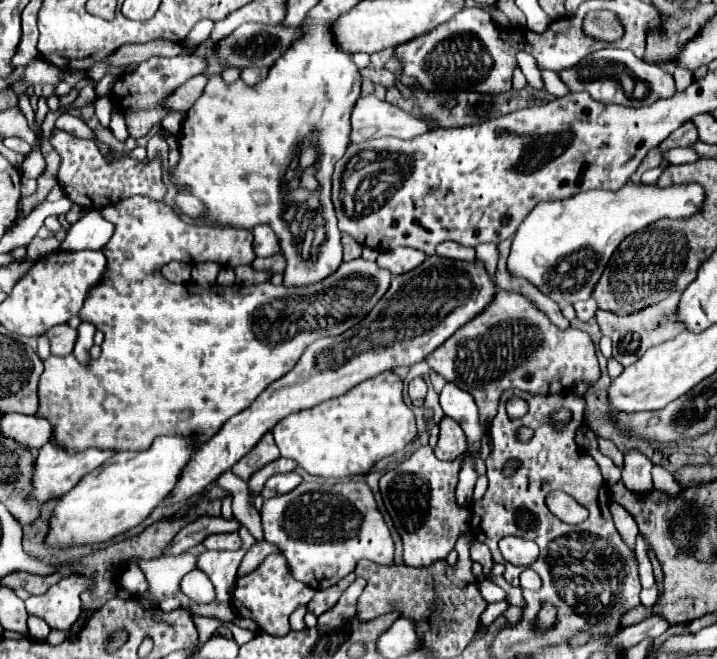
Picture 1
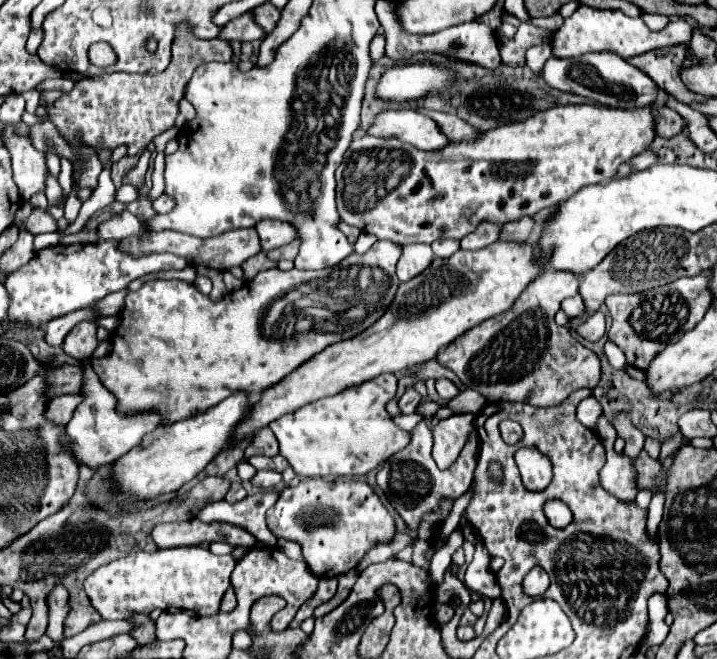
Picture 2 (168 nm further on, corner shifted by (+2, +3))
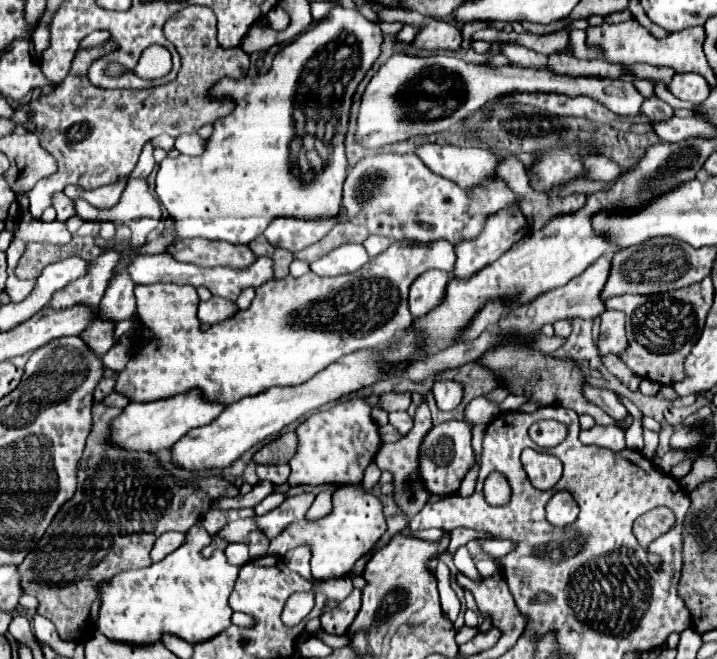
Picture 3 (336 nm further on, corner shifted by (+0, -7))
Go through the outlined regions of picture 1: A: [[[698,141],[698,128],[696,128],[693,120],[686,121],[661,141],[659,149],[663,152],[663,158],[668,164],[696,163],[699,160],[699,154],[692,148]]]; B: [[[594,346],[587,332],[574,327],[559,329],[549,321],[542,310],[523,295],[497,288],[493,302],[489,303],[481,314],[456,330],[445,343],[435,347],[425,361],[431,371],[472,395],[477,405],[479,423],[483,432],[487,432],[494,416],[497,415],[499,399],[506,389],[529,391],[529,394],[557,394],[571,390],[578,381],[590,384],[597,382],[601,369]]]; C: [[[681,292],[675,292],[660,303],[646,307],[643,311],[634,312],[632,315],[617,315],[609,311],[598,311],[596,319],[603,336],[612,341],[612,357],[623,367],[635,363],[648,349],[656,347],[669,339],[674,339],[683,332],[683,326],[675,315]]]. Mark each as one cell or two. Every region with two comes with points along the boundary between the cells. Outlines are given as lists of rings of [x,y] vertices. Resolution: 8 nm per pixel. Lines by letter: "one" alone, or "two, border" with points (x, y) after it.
A: two, border (691, 149), (689, 147), (677, 147), (663, 152)
B: one
C: one

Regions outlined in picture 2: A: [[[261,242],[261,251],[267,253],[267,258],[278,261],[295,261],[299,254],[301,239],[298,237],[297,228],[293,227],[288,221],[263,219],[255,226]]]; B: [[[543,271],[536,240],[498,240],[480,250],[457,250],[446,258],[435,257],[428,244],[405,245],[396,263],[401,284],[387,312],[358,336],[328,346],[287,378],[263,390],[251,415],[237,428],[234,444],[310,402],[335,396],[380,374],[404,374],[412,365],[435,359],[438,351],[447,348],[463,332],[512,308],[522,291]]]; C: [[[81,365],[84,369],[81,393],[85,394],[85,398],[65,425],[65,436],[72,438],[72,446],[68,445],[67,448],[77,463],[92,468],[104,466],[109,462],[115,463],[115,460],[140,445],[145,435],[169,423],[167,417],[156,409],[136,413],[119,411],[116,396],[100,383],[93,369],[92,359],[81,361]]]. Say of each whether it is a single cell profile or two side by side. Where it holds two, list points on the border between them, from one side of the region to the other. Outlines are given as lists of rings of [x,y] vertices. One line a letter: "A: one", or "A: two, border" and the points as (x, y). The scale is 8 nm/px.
A: two, border (297, 237), (281, 245), (266, 252)
B: two, border (435, 257), (417, 275), (401, 283)
C: one

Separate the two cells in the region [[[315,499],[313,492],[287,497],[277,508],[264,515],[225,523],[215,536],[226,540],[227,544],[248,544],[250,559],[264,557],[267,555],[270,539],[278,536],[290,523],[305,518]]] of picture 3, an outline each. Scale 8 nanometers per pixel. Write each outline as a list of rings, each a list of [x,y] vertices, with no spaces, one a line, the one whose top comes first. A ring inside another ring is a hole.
[[[313,492],[287,497],[277,508],[264,515],[255,515],[253,520],[268,539],[273,539],[290,523],[305,518],[315,499],[316,495]]]
[[[253,518],[225,523],[215,536],[226,540],[227,544],[232,544],[233,542],[248,544],[250,559],[266,556],[270,544],[270,539],[259,530]]]

